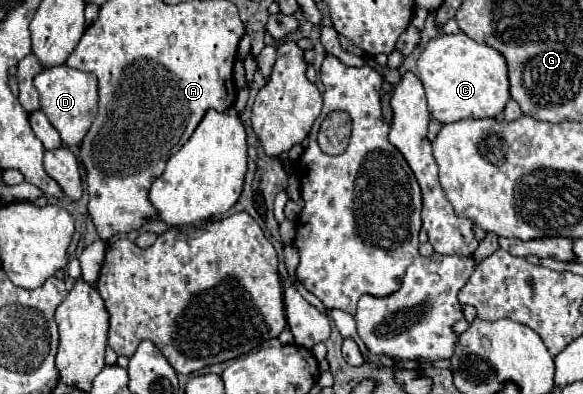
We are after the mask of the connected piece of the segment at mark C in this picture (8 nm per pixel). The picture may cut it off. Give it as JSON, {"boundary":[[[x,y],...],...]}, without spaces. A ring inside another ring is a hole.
{"boundary":[[[464,33],[438,35],[432,39],[418,59],[418,77],[426,89],[428,109],[440,123],[498,117],[510,99],[506,57]]]}

